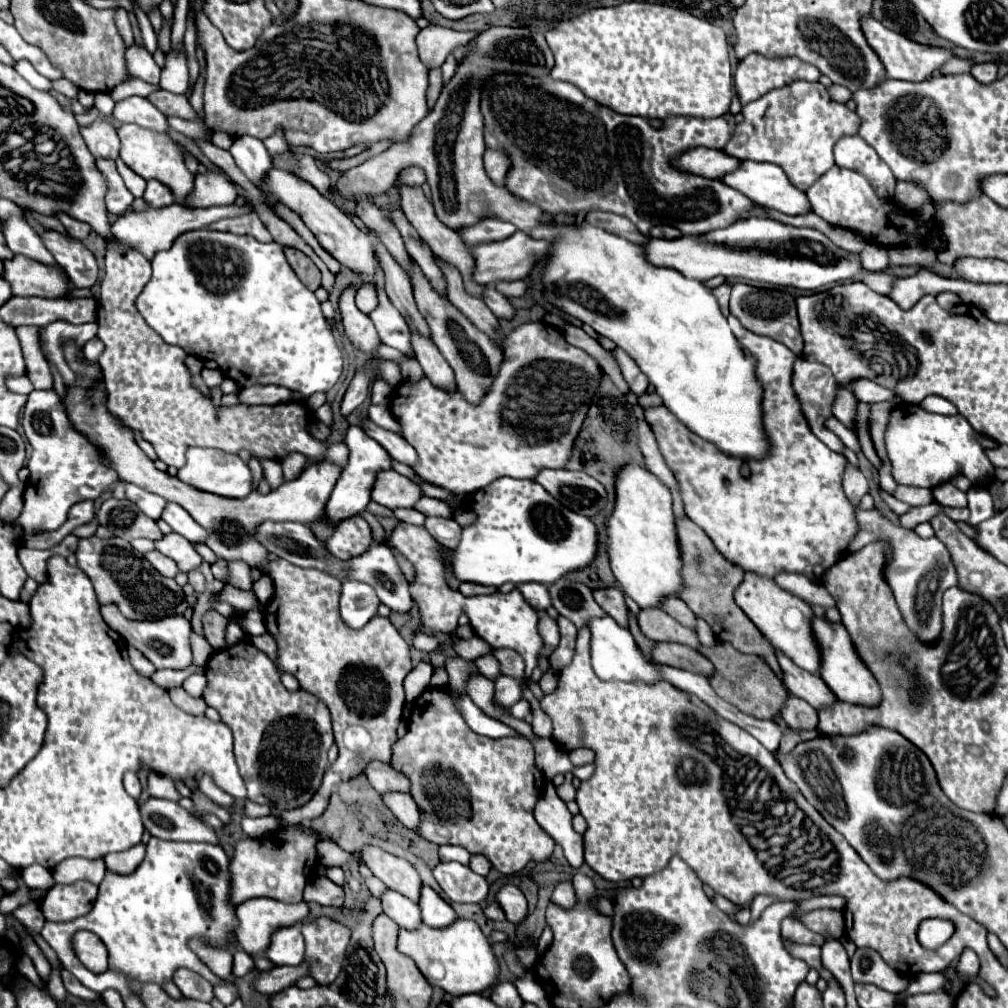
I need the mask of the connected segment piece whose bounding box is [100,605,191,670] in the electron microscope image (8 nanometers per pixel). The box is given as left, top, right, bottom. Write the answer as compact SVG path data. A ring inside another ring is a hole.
M115 605L101 606L100 612L107 625L125 638L128 645L141 650L153 662L155 668L183 670L191 666L191 646L189 646L191 624L183 616L169 616L165 620L145 620L145 622L135 620L133 622L133 620L127 620Z

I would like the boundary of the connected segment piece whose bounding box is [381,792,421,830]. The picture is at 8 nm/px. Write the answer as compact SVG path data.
M387 792L381 796L383 804L393 812L393 816L407 828L417 828L419 824L419 806L415 804L415 800L409 794L403 792Z

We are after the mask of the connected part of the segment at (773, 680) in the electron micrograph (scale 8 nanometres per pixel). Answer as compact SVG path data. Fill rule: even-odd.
M717 642L715 646L701 644L699 652L713 662L715 674L709 676L709 682L723 700L737 706L741 712L761 720L771 720L781 712L781 706L787 700L789 692L785 690L783 682L775 676L775 672L763 662L763 658L737 652L731 644L725 644L725 642Z

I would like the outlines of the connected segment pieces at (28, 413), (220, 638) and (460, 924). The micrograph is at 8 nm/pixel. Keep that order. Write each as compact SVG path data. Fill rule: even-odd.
M33 390L25 402L25 412L21 418L21 426L25 428L25 436L29 440L29 444L33 446L31 458L27 468L31 470L29 482L25 484L25 508L21 512L21 516L15 522L15 530L21 536L27 536L35 530L57 530L65 520L67 520L67 512L73 504L83 502L83 500L95 500L101 496L101 492L117 482L117 472L111 470L105 464L105 458L101 456L101 452L79 432L73 432L73 428L69 428L69 418L65 412L65 406L61 402L61 398L53 392L53 390Z
M205 612L203 618L203 636L207 638L207 642L215 648L221 650L225 648L225 628L229 624L229 620L225 616L221 616L219 612Z
M459 918L449 924L449 928L429 928L425 924L421 924L421 928L417 930L399 928L397 950L417 964L431 986L439 986L453 996L483 992L495 984L499 974L495 954L481 928L473 920ZM435 970L443 970L443 978L435 980Z

